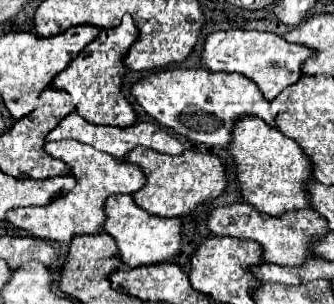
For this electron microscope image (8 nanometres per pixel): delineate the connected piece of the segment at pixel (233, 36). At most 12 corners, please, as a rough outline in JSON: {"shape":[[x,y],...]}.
{"shape":[[217,31],[209,71],[237,71],[267,101],[301,77],[309,47],[275,33]]}

